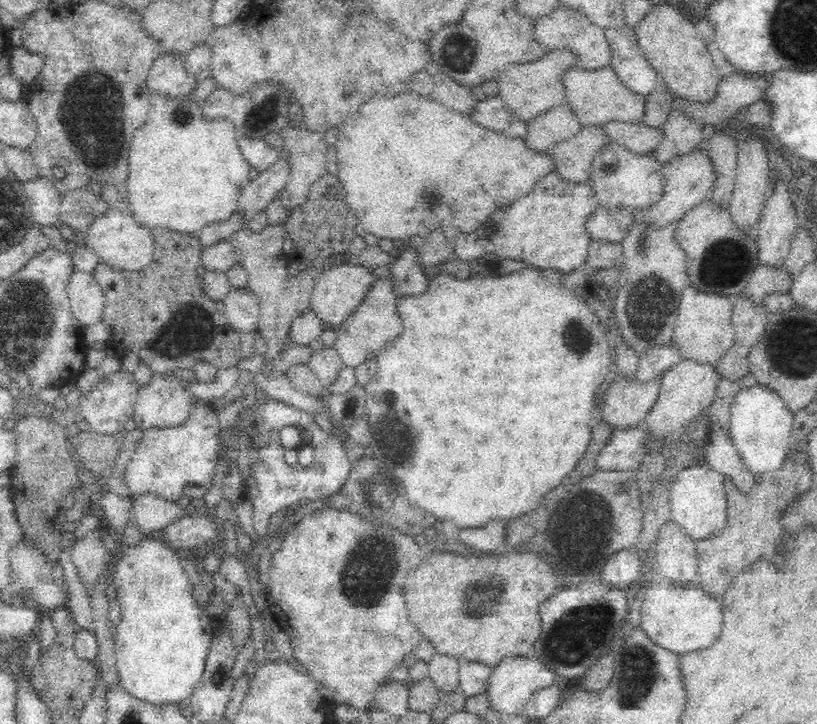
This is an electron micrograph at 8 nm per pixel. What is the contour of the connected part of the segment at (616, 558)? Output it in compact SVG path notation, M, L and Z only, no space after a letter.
M623 550L612 555L597 575L600 583L610 592L625 592L630 586L635 585L639 572L640 565L636 555L630 550Z

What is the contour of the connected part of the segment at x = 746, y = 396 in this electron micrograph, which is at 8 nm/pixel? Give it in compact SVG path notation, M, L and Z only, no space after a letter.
M758 384L740 387L728 406L729 439L744 469L753 475L781 469L793 451L791 436L795 412L791 411L772 389Z

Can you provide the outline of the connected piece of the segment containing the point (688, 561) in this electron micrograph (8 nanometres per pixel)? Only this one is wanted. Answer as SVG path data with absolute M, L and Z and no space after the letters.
M672 520L662 525L654 542L654 575L664 576L679 584L695 582L698 562L694 542Z

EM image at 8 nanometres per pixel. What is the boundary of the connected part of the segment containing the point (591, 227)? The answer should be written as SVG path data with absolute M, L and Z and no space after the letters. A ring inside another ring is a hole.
M598 206L582 220L582 231L588 242L617 242L627 235L630 211L605 211Z

